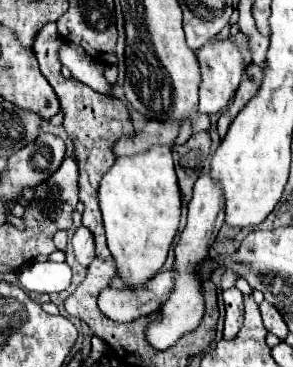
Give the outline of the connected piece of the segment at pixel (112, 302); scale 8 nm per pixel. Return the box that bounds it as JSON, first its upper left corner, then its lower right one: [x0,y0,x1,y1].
[98,271,172,323]

